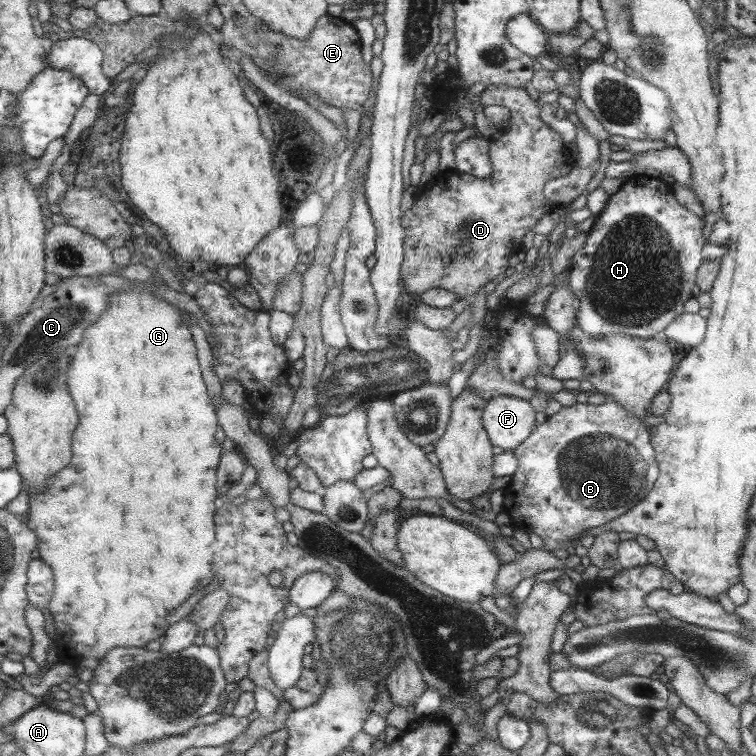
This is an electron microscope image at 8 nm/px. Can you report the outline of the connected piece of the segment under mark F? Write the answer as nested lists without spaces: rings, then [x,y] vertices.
[[[495,396],[486,402],[483,412],[483,426],[493,446],[513,450],[532,433],[533,410],[525,399]]]

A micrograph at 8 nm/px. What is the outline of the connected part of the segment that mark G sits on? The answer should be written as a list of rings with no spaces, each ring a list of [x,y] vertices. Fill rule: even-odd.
[[[128,282],[122,290],[109,294],[104,312],[99,318],[85,328],[81,342],[71,351],[68,365],[68,390],[77,410],[81,410],[81,426],[76,426],[72,436],[73,458],[67,468],[61,469],[47,479],[39,489],[31,487],[28,492],[29,530],[37,534],[39,559],[43,560],[53,572],[53,593],[47,604],[48,632],[59,647],[59,660],[73,664],[75,669],[86,668],[93,671],[109,650],[117,648],[142,648],[151,641],[160,640],[168,624],[167,616],[181,605],[195,590],[195,584],[209,576],[209,558],[213,532],[213,514],[215,514],[215,475],[219,464],[219,444],[213,438],[217,430],[215,412],[209,404],[205,384],[199,374],[199,364],[195,360],[195,346],[181,322],[179,310],[171,308],[160,297],[147,292],[141,283]]]

